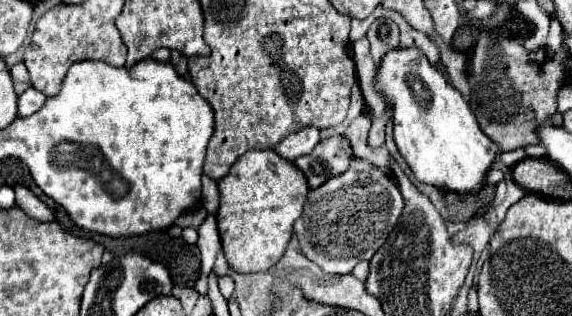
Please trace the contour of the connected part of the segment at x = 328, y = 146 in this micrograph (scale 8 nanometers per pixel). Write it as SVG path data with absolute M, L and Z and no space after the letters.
M331 136L327 140L321 140L317 148L297 158L293 164L307 176L307 182L311 188L319 188L329 178L343 174L353 160L353 150L349 142L345 142L341 136Z

